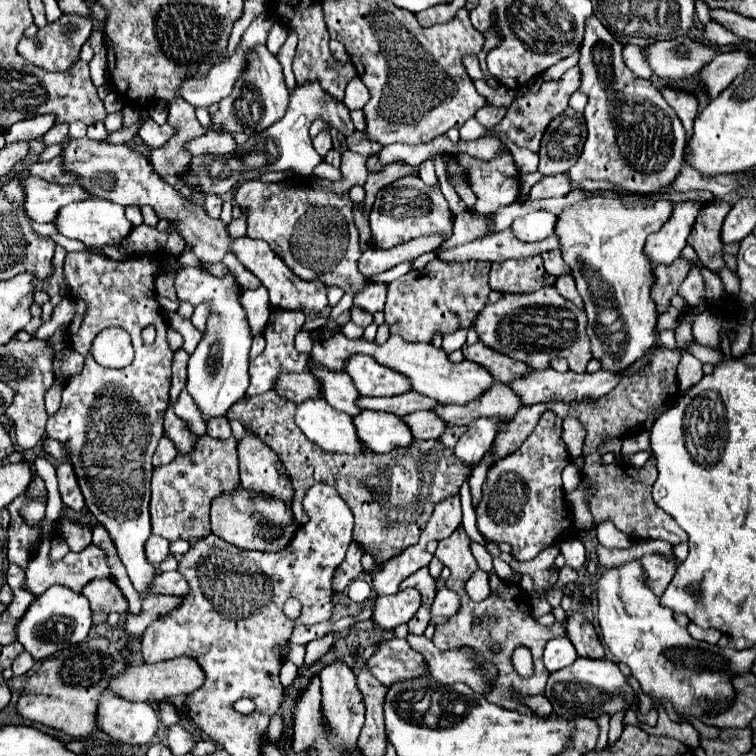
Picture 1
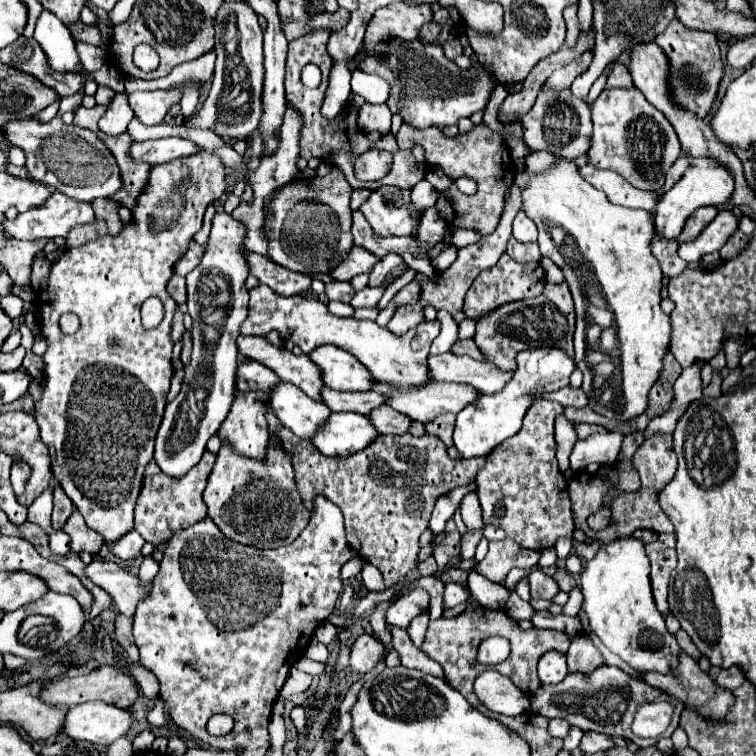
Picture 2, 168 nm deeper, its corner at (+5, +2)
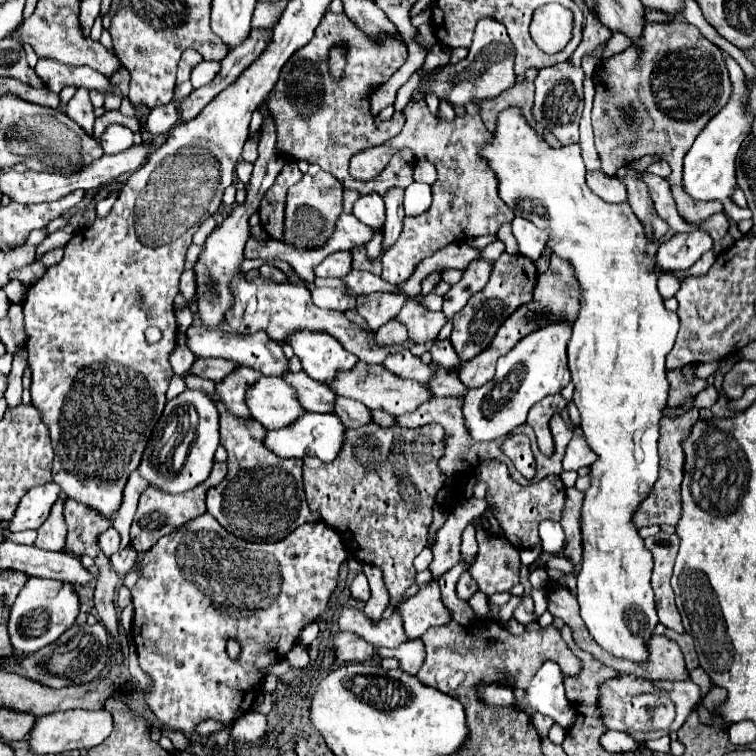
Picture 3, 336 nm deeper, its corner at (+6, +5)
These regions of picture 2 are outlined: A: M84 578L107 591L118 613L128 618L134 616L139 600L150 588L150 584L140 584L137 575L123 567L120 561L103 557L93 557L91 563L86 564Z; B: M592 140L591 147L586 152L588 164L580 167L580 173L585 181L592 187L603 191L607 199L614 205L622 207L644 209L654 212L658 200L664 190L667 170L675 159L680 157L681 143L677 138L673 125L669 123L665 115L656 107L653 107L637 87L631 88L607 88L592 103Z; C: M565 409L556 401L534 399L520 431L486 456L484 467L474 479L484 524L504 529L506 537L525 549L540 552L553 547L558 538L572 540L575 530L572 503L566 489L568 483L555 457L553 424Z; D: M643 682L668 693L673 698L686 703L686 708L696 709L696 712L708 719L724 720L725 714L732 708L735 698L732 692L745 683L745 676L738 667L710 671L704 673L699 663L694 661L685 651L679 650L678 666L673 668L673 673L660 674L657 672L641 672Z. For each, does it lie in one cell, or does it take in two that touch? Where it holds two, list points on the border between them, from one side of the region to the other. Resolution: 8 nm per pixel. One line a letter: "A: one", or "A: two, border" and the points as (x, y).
A: one
B: two, border (589, 163), (598, 168), (614, 170), (637, 188), (659, 193)
C: one
D: two, border (715, 671), (713, 676), (714, 683), (717, 686), (732, 691)

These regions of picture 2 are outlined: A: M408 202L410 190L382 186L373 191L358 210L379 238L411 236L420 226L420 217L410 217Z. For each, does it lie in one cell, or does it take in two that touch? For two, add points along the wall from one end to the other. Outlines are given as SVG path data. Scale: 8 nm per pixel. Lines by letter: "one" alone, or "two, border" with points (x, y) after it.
A: one

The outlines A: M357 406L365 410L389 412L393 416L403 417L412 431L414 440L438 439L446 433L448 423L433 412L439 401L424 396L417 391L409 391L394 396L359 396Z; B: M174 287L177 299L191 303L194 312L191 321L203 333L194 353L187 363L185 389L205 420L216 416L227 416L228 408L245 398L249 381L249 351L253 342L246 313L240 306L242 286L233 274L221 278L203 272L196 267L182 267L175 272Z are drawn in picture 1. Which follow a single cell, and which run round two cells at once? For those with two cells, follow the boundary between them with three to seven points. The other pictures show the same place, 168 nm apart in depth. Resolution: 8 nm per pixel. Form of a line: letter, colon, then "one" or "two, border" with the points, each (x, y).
A: two, border (432, 410), (416, 410), (409, 412), (403, 417)
B: two, border (195, 307), (204, 301), (210, 305), (210, 312), (203, 334)

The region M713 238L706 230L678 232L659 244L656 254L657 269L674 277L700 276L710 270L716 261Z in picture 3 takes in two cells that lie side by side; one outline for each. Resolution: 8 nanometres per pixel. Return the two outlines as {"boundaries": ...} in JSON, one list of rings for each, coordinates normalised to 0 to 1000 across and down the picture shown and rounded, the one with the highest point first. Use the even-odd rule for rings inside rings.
{"boundaries":[[[[934,304],[897,307],[872,323],[868,336],[869,356],[889,361],[911,356],[933,333],[944,328],[943,315]]],[[[944,328],[937,331],[929,336],[923,345],[921,345],[911,356],[907,357],[892,357],[888,362],[899,369],[907,368],[907,365],[926,365],[929,362],[934,362],[937,357],[939,357],[942,349],[947,345],[948,335],[946,333]]]]}

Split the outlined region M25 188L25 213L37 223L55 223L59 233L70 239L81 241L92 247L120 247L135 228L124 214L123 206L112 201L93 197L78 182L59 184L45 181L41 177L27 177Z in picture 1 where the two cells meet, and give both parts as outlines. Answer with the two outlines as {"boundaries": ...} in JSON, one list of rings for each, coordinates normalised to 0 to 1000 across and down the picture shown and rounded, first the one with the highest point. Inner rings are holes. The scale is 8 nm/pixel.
{"boundaries":[[[[36,234],[30,245],[33,282],[49,295],[73,295],[75,283],[86,271],[120,262],[120,257],[103,241],[78,243],[60,239],[54,234]]],[[[123,261],[114,266],[97,267],[94,271],[86,271],[75,283],[73,298],[78,308],[93,316],[107,319],[112,324],[122,327],[159,327],[163,325],[167,313],[175,308],[179,302],[164,283],[163,272],[148,266],[140,266]]]]}

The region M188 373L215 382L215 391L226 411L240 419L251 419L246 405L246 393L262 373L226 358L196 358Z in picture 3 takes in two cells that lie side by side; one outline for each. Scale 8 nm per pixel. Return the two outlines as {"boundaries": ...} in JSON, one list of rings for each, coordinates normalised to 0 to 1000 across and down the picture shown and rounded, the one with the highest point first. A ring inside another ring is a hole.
{"boundaries":[[[[259,474],[254,485],[247,488],[246,496],[255,493],[265,500],[287,507],[299,501],[299,497],[308,496],[315,485],[315,480],[308,479],[308,476],[299,476],[299,474]]],[[[316,483],[308,496],[302,496],[299,501],[284,507],[288,529],[299,538],[302,546],[317,554],[332,554],[331,542],[325,536],[325,520],[329,520],[332,511],[345,497],[347,493]]]]}

